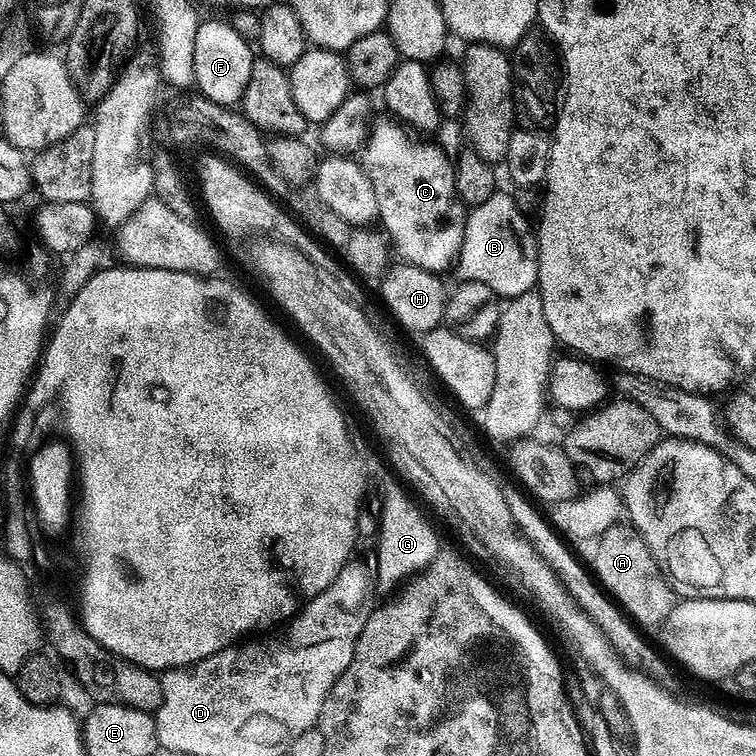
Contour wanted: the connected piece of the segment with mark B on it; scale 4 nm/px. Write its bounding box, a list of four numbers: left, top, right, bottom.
[454,190,538,298]

